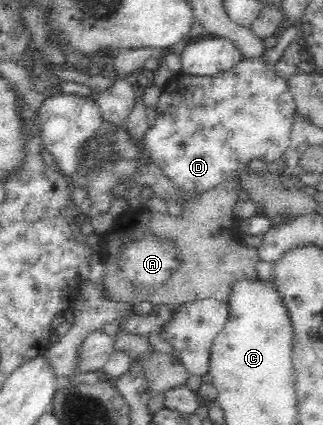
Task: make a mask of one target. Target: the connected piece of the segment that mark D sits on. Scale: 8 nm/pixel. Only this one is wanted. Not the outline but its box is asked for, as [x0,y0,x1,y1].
[146,25,300,193]

